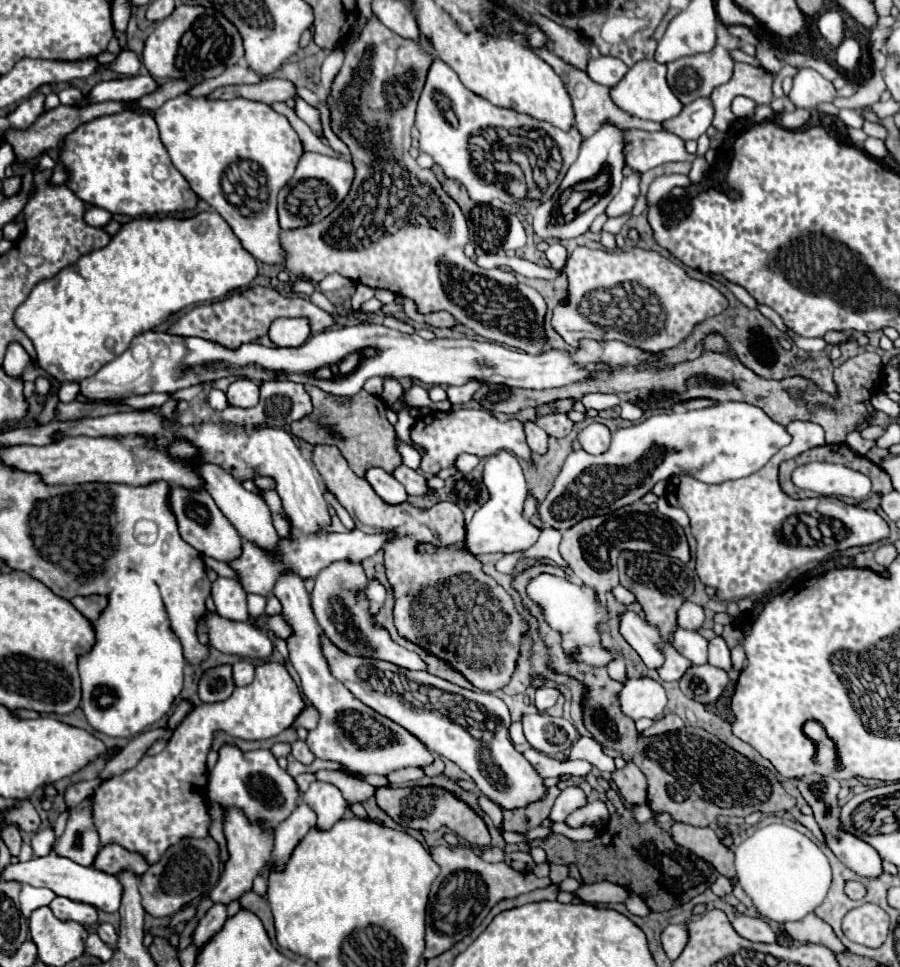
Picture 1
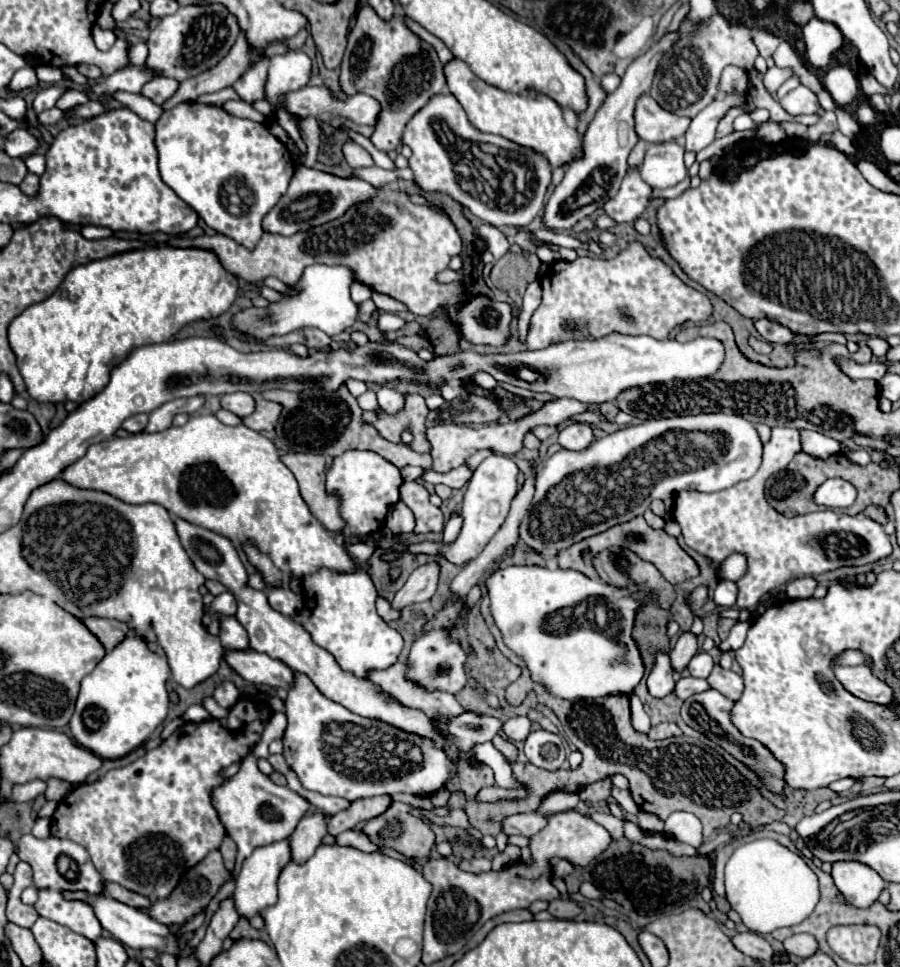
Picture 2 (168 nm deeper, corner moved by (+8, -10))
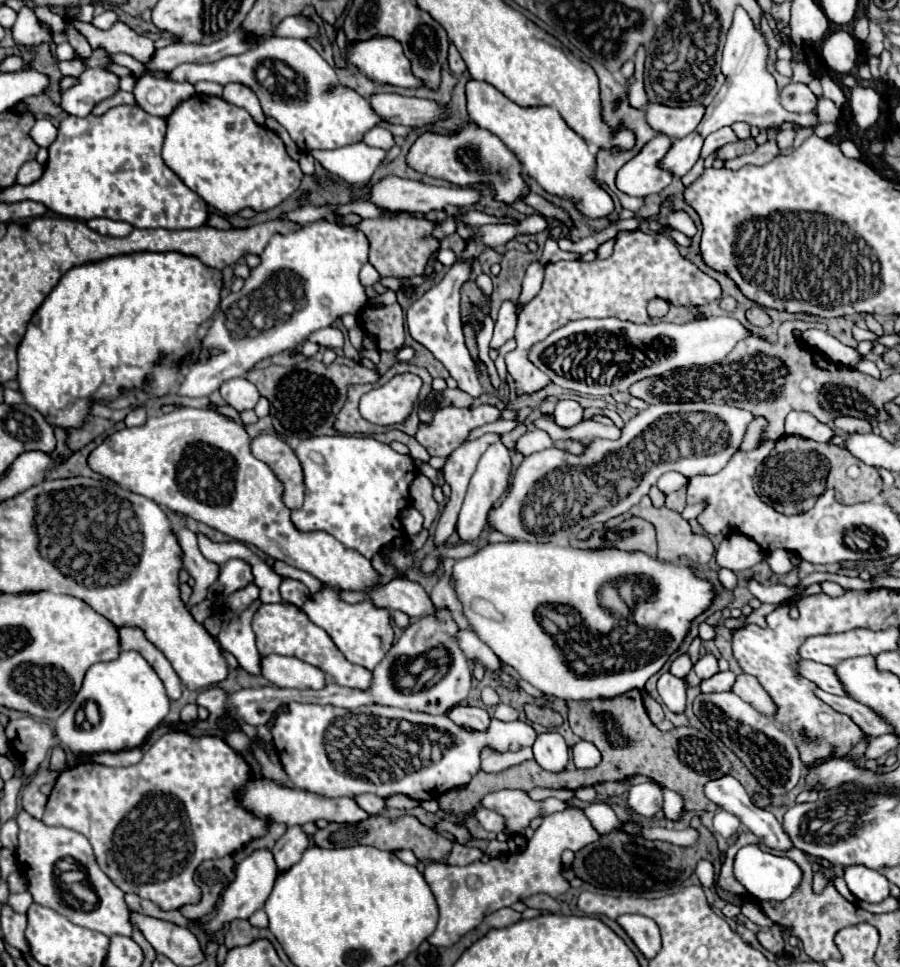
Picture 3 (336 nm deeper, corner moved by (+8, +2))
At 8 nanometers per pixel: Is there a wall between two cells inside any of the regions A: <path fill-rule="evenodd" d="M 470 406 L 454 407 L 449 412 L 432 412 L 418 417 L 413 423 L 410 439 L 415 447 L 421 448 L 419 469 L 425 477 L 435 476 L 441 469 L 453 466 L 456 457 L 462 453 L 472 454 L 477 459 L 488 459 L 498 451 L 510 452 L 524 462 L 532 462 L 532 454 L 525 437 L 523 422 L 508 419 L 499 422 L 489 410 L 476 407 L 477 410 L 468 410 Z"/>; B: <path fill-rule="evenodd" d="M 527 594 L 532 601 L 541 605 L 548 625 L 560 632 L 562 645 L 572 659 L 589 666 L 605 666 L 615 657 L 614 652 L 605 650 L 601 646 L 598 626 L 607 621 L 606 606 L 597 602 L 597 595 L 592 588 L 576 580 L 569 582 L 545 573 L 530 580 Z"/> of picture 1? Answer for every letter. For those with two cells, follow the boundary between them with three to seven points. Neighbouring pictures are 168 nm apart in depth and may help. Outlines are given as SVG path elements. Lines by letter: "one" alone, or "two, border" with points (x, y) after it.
A: one
B: one

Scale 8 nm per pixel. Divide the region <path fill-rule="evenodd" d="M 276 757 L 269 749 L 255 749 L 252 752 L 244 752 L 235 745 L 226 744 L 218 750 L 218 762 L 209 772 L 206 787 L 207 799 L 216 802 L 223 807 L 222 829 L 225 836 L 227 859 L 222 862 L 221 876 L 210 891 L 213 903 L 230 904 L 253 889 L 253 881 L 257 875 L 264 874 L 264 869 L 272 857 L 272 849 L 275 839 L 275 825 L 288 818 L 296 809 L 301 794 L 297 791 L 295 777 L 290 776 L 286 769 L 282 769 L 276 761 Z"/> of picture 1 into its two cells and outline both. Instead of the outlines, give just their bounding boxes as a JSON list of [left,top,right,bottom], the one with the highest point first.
[[206,744,301,826],[210,805,275,904]]

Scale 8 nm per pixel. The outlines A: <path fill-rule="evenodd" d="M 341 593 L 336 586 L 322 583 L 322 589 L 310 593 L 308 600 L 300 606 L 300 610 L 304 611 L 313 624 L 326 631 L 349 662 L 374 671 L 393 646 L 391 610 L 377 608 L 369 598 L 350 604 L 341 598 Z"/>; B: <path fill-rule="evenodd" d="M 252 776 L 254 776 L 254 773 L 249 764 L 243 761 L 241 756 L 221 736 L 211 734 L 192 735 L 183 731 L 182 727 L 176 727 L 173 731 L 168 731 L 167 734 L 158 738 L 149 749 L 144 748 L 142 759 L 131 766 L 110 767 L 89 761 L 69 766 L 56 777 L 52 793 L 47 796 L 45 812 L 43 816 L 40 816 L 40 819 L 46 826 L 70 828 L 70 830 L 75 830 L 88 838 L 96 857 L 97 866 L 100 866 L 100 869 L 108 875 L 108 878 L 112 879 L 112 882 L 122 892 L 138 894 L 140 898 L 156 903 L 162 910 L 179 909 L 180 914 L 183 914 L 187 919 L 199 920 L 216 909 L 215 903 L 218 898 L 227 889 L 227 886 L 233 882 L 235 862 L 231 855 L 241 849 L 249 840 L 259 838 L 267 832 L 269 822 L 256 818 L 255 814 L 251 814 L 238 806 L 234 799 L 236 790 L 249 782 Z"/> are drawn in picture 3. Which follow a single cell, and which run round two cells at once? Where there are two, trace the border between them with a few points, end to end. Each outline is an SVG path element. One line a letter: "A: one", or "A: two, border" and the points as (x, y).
A: one
B: two, border (230, 855), (205, 859), (195, 869), (192, 881), (199, 888), (199, 899), (179, 909)

